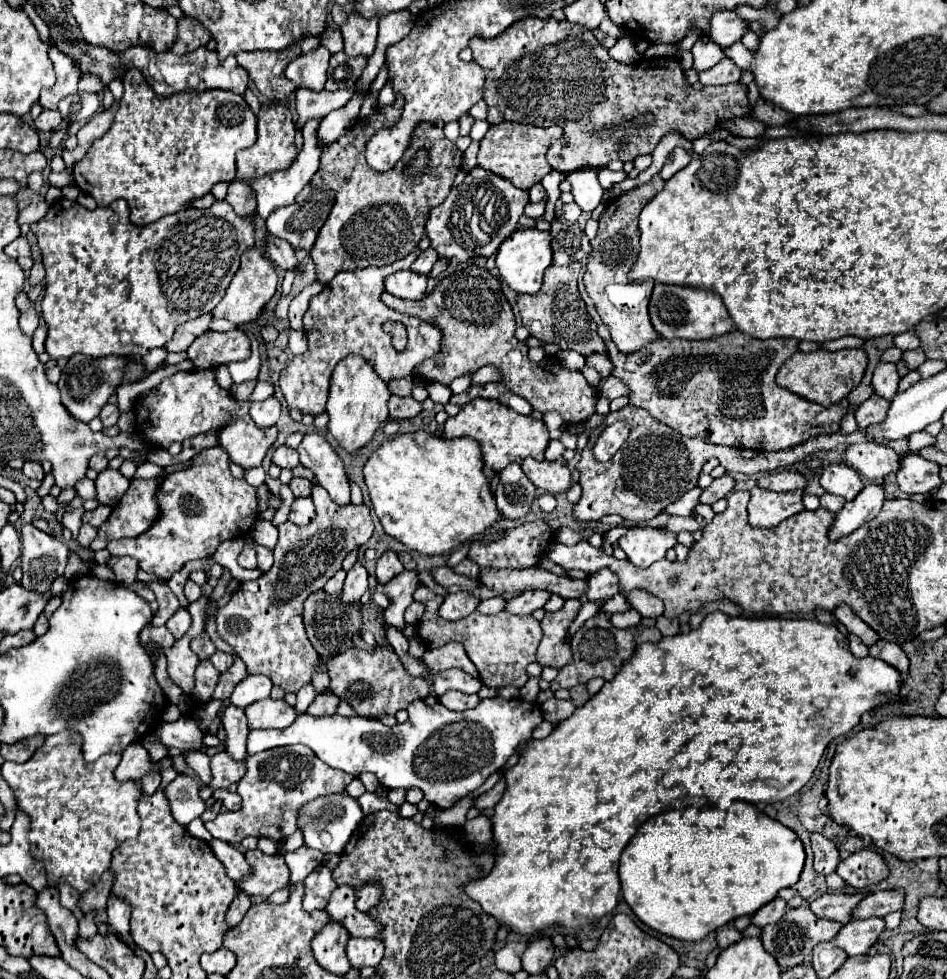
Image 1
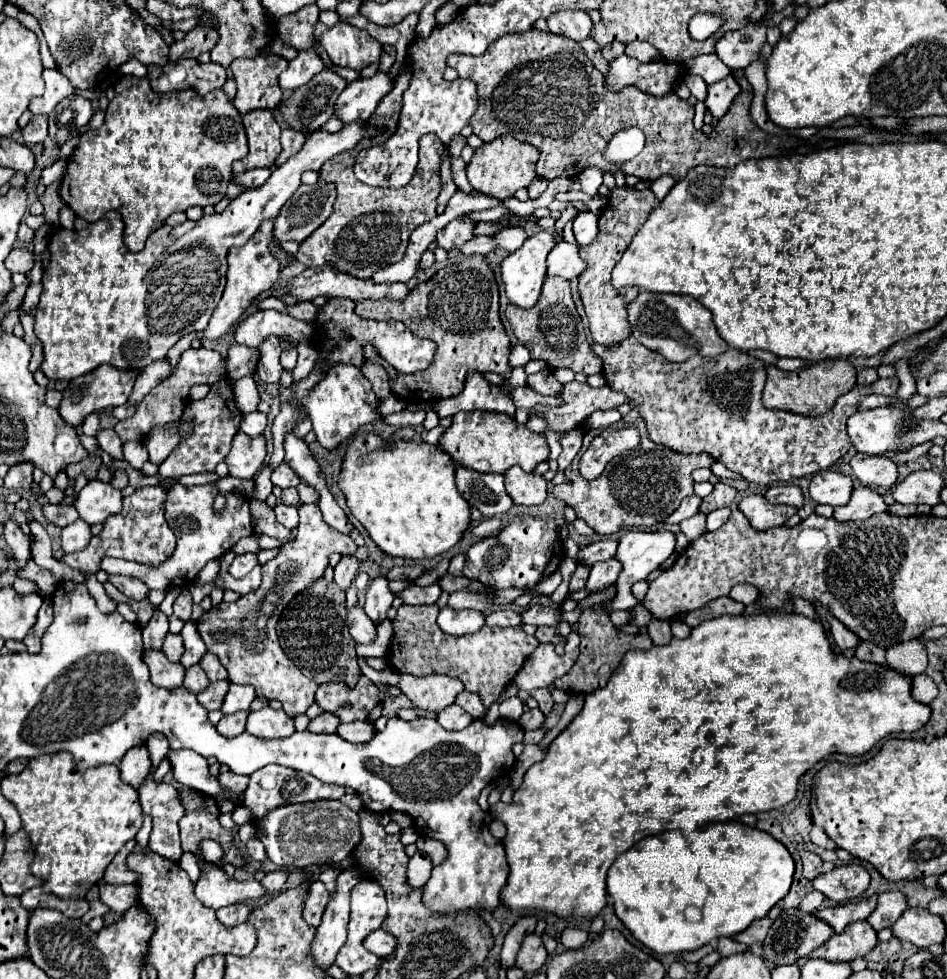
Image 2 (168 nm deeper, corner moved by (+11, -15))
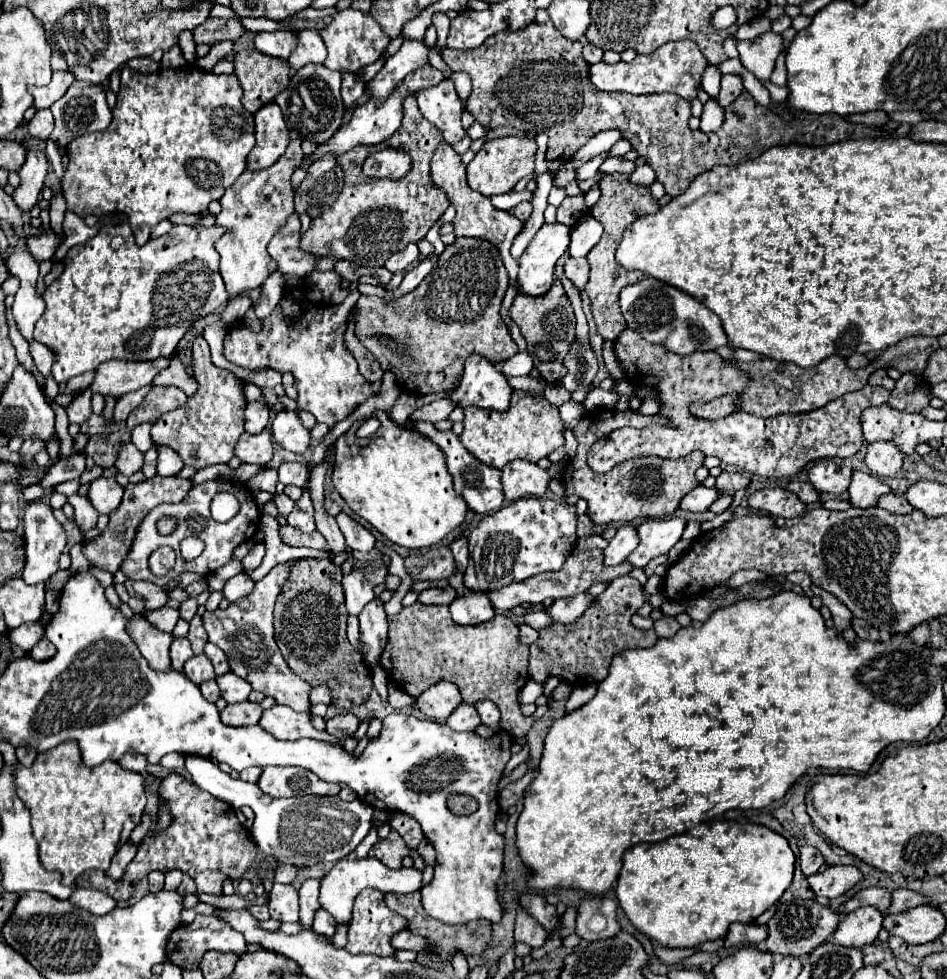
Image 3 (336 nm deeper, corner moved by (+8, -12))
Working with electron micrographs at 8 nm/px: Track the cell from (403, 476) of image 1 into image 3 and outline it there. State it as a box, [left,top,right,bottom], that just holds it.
[333,411,467,549]

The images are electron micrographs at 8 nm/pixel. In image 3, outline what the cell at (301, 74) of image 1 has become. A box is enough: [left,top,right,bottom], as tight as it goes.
[289,29,327,71]

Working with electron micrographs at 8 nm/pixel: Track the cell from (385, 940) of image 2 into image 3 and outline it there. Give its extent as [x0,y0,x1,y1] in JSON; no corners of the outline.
[391,931,425,953]

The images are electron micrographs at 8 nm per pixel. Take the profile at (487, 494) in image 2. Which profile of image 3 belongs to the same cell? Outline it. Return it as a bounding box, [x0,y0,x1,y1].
[415,423,505,513]

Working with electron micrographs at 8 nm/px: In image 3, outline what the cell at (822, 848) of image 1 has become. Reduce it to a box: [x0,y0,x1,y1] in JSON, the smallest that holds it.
[799,847,825,877]

